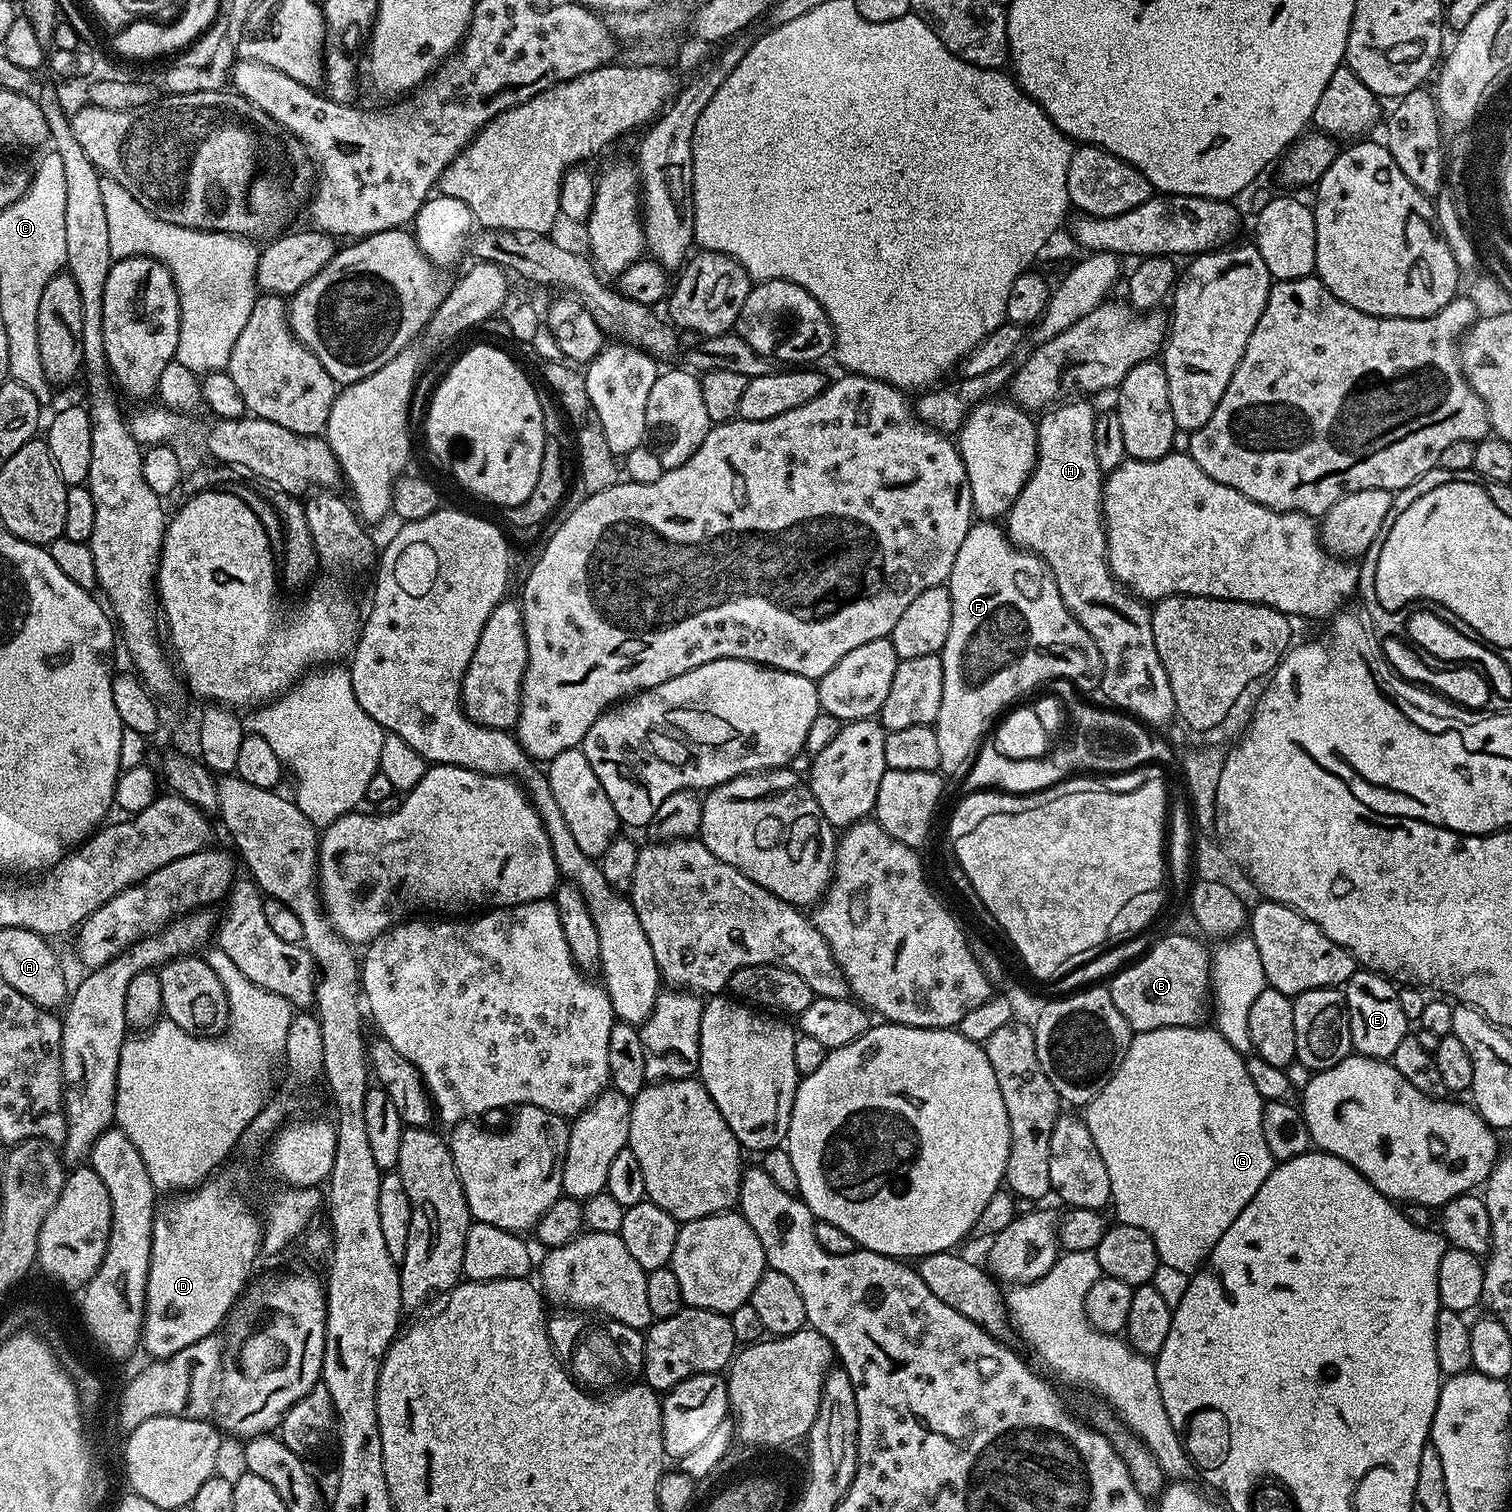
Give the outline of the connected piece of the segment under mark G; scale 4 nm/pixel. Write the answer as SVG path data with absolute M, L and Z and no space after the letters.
M1174 1026L1135 1033L1126 1050L1126 1058L1122 1058L1118 1070L1114 1070L1106 1086L1102 1086L1100 1093L1083 1109L1082 1118L1090 1130L1090 1138L1094 1138L1094 1146L1098 1146L1098 1154L1102 1154L1102 1162L1106 1162L1106 1174L1110 1174L1110 1208L1116 1211L1115 1219L1126 1226L1138 1226L1138 1230L1146 1230L1165 1269L1168 1267L1172 1272L1187 1274L1199 1272L1214 1246L1218 1246L1218 1238L1222 1238L1222 1234L1234 1226L1234 1218L1246 1210L1250 1198L1258 1194L1258 1186L1262 1186L1262 1182L1266 1182L1272 1173L1274 1161L1266 1146L1266 1138L1262 1138L1262 1110L1265 1103L1254 1087L1254 1082L1250 1082L1247 1059L1238 1050L1234 1050L1230 1042L1226 1042L1226 1038L1215 1026Z

